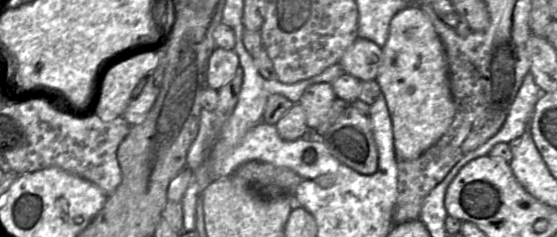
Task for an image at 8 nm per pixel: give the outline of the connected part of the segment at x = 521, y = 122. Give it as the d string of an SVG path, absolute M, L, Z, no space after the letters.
M531 72L523 80L523 83L511 106L509 114L499 132L489 139L485 144L474 151L467 153L449 172L447 177L435 187L434 212L437 212L438 218L446 218L447 211L444 205L446 191L448 186L459 173L459 171L470 161L489 155L492 148L498 143L509 143L516 138L520 138L529 128L535 105L541 95Z

